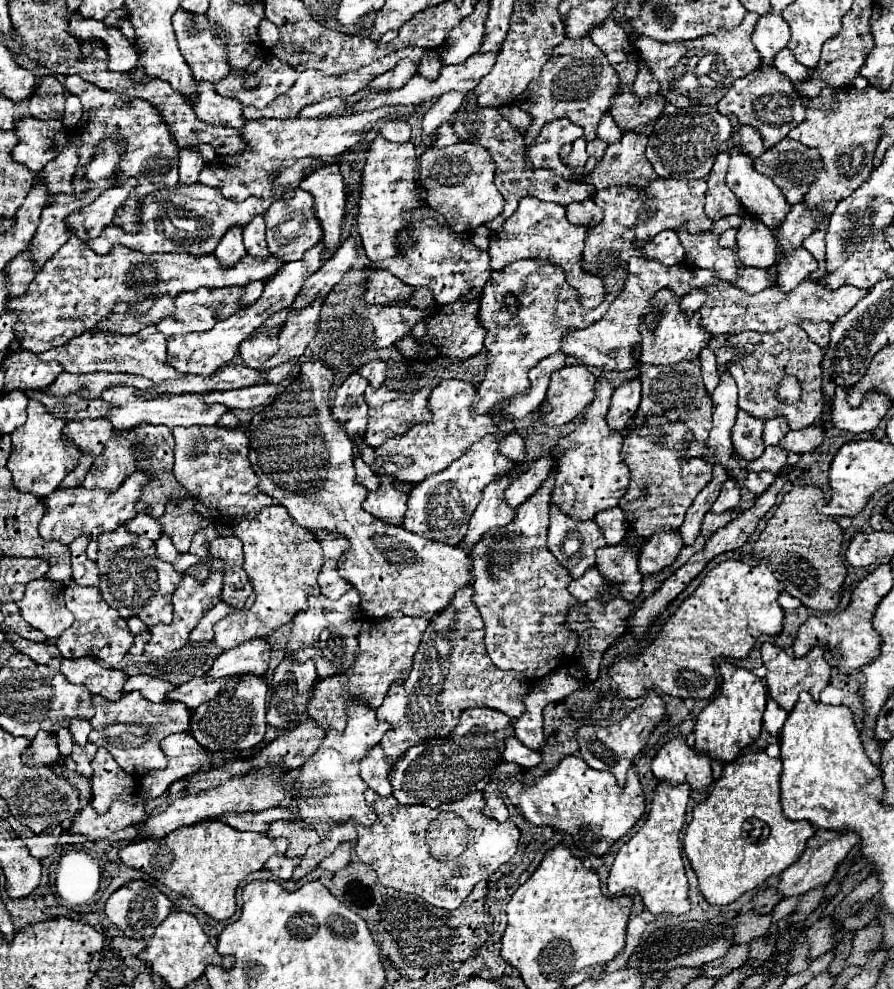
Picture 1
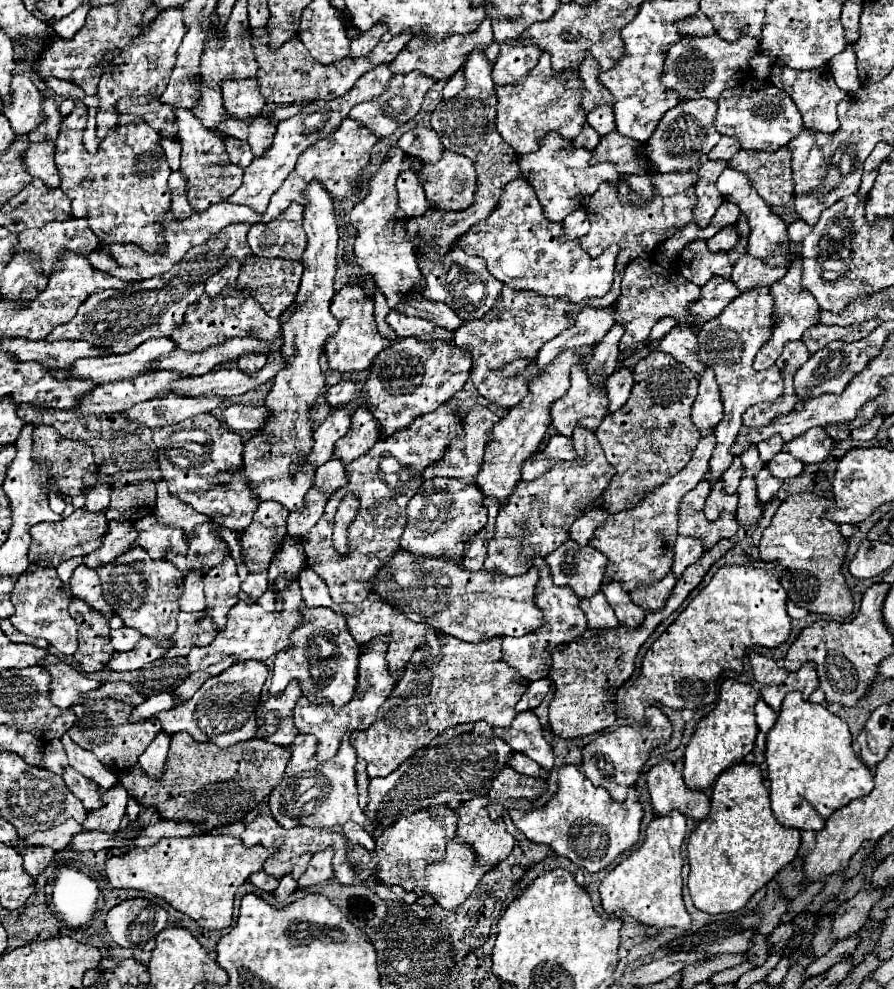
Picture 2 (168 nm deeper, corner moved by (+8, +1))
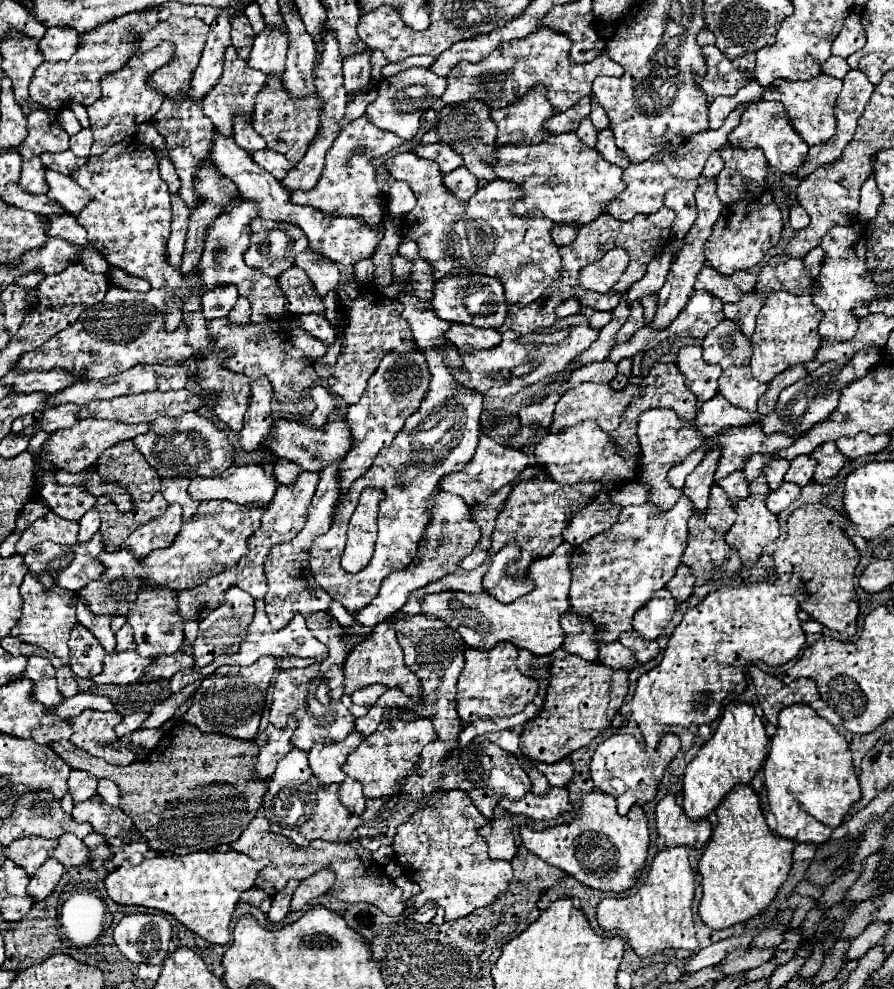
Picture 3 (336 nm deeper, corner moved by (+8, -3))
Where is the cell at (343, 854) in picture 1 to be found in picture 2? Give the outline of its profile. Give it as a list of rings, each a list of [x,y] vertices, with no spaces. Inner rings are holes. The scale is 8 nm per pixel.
[[[326,848],[326,850],[314,854],[310,858],[308,870],[298,880],[298,888],[310,888],[310,886],[322,884],[328,878],[332,878],[332,874],[334,874],[334,870],[332,870],[332,856],[334,856],[332,848]]]

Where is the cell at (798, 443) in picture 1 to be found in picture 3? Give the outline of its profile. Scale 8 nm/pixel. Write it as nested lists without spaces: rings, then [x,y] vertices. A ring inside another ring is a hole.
[[[834,442],[822,444],[822,448],[816,448],[810,456],[814,456],[814,460],[816,460],[814,478],[820,484],[828,484],[830,478],[834,478],[838,474],[838,470],[842,468],[842,464],[848,460],[846,456],[842,456],[842,452],[838,452]]]

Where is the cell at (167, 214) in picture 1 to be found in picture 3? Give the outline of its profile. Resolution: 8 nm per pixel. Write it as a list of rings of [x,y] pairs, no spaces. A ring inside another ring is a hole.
[[[364,116],[354,120],[346,126],[346,130],[340,132],[340,136],[334,140],[332,148],[326,152],[326,164],[322,170],[322,176],[318,184],[310,190],[294,190],[290,192],[290,202],[294,204],[308,204],[324,214],[338,214],[338,216],[364,216],[366,224],[378,224],[384,216],[386,208],[386,196],[378,196],[378,184],[374,178],[374,164],[372,160],[380,154],[388,154],[396,146],[400,146],[404,140],[380,130],[378,126],[370,124]],[[358,148],[364,148],[364,152],[356,152]]]

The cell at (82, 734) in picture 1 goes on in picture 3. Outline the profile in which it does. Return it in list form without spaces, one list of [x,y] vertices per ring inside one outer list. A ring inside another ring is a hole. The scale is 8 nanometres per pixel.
[[[100,778],[98,780],[98,794],[104,798],[104,802],[108,802],[110,806],[118,806],[120,804],[120,792],[118,786],[112,780]]]

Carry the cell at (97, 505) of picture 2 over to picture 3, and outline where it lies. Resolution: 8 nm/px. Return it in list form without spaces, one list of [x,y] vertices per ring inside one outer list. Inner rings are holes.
[[[96,508],[88,510],[82,518],[80,518],[80,532],[78,532],[78,542],[86,542],[90,540],[90,536],[94,532],[98,532],[100,528],[100,512]]]

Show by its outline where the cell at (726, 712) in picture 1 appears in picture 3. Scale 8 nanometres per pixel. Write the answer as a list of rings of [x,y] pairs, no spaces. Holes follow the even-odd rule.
[[[728,702],[724,706],[720,724],[712,738],[702,744],[694,760],[686,766],[684,772],[684,790],[682,790],[682,808],[692,818],[706,818],[720,800],[730,792],[736,784],[750,784],[754,774],[762,768],[766,760],[766,744],[768,736],[764,724],[756,710],[746,702]]]

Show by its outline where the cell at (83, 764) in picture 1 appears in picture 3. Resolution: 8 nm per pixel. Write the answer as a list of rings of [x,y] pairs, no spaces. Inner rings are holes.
[[[98,794],[84,804],[74,804],[72,818],[76,822],[90,822],[94,830],[104,836],[118,836],[132,826],[132,820],[120,808],[106,804]]]

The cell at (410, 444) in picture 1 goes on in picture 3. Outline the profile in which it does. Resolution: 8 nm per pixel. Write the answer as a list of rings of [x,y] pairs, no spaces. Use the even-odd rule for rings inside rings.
[[[482,434],[480,440],[478,440],[476,454],[472,456],[470,464],[466,464],[466,468],[462,472],[454,472],[452,476],[444,476],[442,484],[438,484],[438,488],[444,490],[444,492],[450,492],[450,494],[458,494],[460,498],[464,498],[466,504],[472,506],[472,504],[478,504],[478,502],[486,500],[490,494],[498,492],[504,484],[518,478],[520,472],[528,464],[530,464],[530,458],[522,450],[502,448],[494,438],[490,438],[488,434]]]

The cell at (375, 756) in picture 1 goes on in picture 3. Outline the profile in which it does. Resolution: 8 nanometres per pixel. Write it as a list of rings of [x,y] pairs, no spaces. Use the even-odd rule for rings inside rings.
[[[346,778],[340,788],[340,800],[344,806],[352,808],[356,814],[362,814],[366,806],[366,798],[362,796],[362,784],[358,784],[358,780]]]

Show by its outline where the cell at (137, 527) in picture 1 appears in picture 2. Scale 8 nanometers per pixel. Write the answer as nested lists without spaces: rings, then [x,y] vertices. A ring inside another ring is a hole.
[[[112,520],[108,524],[108,532],[102,538],[102,546],[90,554],[86,554],[82,558],[82,564],[88,568],[98,568],[104,564],[110,564],[112,560],[116,560],[120,554],[124,554],[128,550],[128,544],[134,542],[136,530],[132,522],[116,522]]]

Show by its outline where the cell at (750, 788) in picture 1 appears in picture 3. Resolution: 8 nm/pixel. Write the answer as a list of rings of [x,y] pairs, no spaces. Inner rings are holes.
[[[736,784],[716,808],[718,824],[712,830],[698,872],[702,876],[702,900],[698,914],[714,930],[734,926],[760,914],[786,882],[792,866],[792,840],[776,836],[762,814],[760,796],[750,784]]]

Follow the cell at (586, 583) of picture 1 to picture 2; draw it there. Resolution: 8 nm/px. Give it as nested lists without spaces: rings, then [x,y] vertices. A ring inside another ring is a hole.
[[[598,592],[594,598],[586,600],[586,604],[580,604],[580,608],[584,610],[584,614],[588,618],[590,634],[596,634],[602,630],[614,630],[620,626],[614,616],[614,610],[610,608],[610,604],[606,604],[606,598],[602,592]]]

